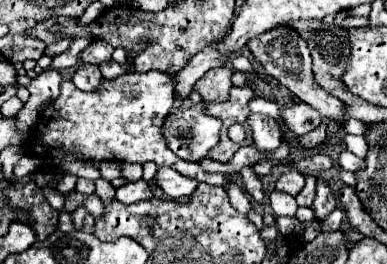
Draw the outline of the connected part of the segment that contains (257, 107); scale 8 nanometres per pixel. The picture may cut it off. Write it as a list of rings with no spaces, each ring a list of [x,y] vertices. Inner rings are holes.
[[[256,97],[256,99],[250,103],[250,111],[252,111],[252,113],[260,113],[260,115],[266,115],[266,117],[272,117],[272,119],[278,123],[278,127],[280,127],[282,135],[284,134],[282,132],[284,129],[282,129],[280,107],[278,107],[278,103],[276,103],[276,101],[268,101],[268,99]]]

